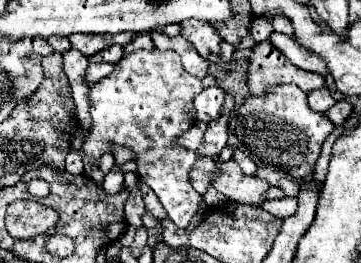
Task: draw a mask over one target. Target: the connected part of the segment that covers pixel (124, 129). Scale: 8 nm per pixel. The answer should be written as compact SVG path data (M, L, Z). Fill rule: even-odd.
M135 50L123 56L115 70L103 80L91 84L91 128L83 140L83 154L89 162L99 162L111 146L123 146L135 154L137 174L161 200L167 216L177 228L187 228L195 216L201 194L195 192L189 180L189 172L197 160L197 152L177 144L177 138L185 134L195 120L193 98L203 92L201 80L191 76L177 52L171 50Z

